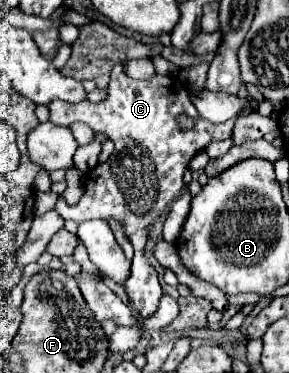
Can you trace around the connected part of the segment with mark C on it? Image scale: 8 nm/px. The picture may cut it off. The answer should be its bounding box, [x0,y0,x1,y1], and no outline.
[50,62,252,318]

